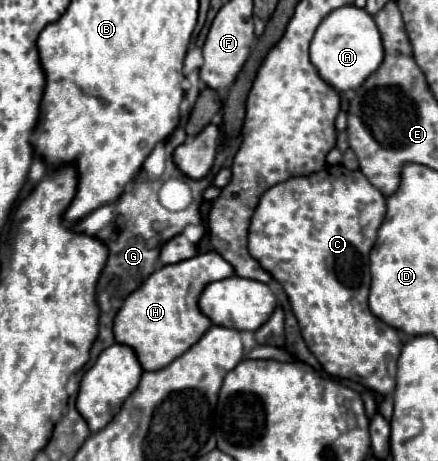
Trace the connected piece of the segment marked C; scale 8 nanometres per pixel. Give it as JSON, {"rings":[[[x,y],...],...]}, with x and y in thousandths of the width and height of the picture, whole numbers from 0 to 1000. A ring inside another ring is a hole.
{"rings":[[[781,356],[772,360],[744,360],[740,369],[721,373],[721,377],[708,377],[708,382],[667,382],[621,408],[612,408],[598,425],[594,425],[594,438],[580,456],[580,469],[575,469],[575,486],[571,486],[571,508],[566,508],[566,547],[575,551],[575,560],[584,560],[598,581],[607,590],[616,590],[626,599],[626,607],[635,607],[653,638],[658,638],[658,651],[662,651],[662,664],[667,664],[667,677],[685,703],[685,716],[689,716],[689,733],[694,742],[703,746],[708,764],[726,777],[726,785],[735,790],[735,798],[758,811],[758,816],[776,816],[776,820],[795,820],[795,824],[808,824],[808,829],[822,829],[849,846],[858,846],[863,855],[881,859],[881,855],[895,855],[900,850],[900,837],[904,837],[904,785],[909,785],[909,772],[913,772],[913,759],[918,759],[918,738],[909,729],[909,716],[886,707],[881,698],[872,698],[868,690],[858,690],[845,668],[840,668],[840,625],[845,625],[845,586],[840,586],[840,551],[858,525],[858,503],[877,477],[877,464],[881,464],[881,430],[877,421],[854,408],[840,386],[822,373],[822,369],[795,369],[785,364]]]}

